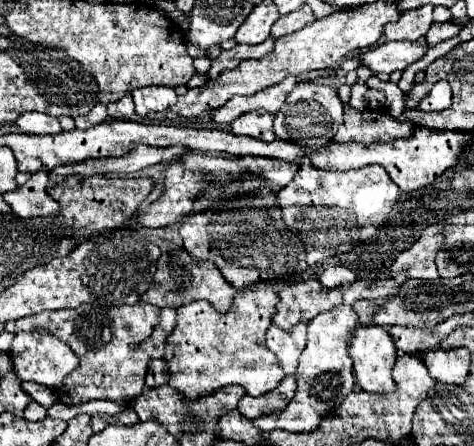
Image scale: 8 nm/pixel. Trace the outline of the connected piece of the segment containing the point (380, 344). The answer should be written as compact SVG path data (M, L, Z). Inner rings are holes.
M375 324L357 326L353 332L353 340L349 344L349 356L353 360L353 374L355 374L355 380L361 386L361 390L379 392L379 394L387 394L387 392L395 390L395 380L391 376L391 370L397 360L397 348L385 328L375 326Z

